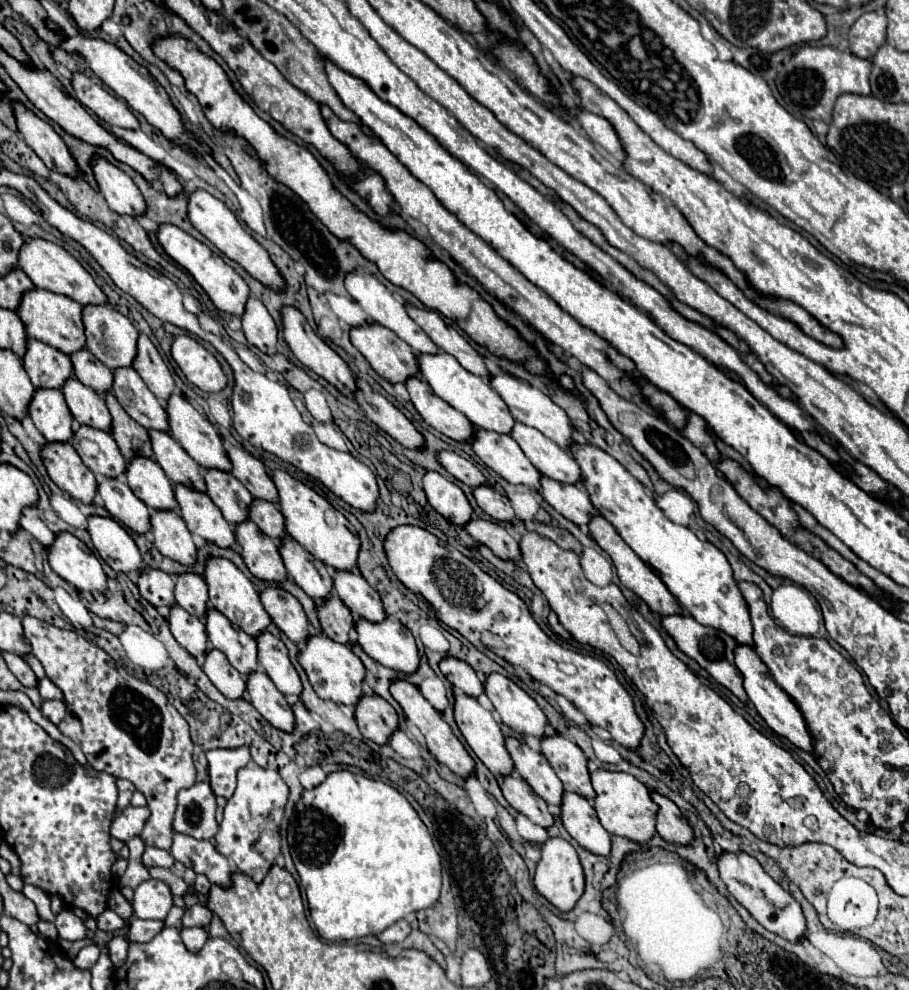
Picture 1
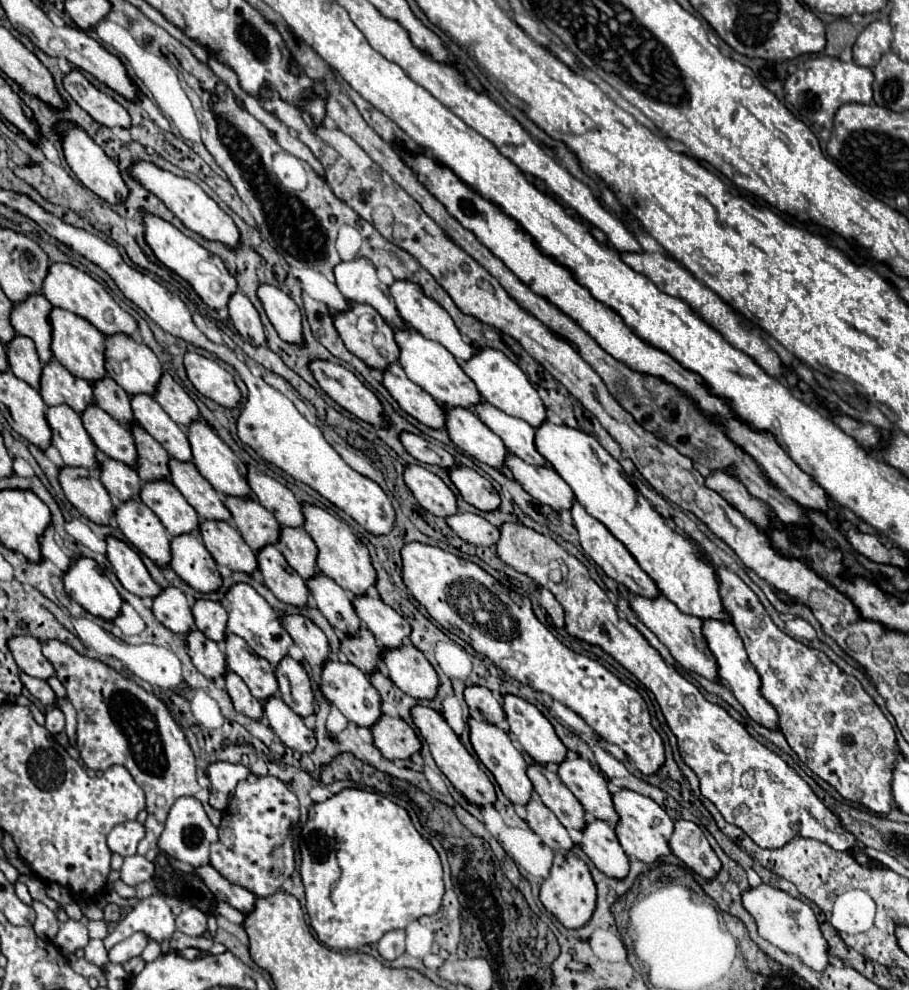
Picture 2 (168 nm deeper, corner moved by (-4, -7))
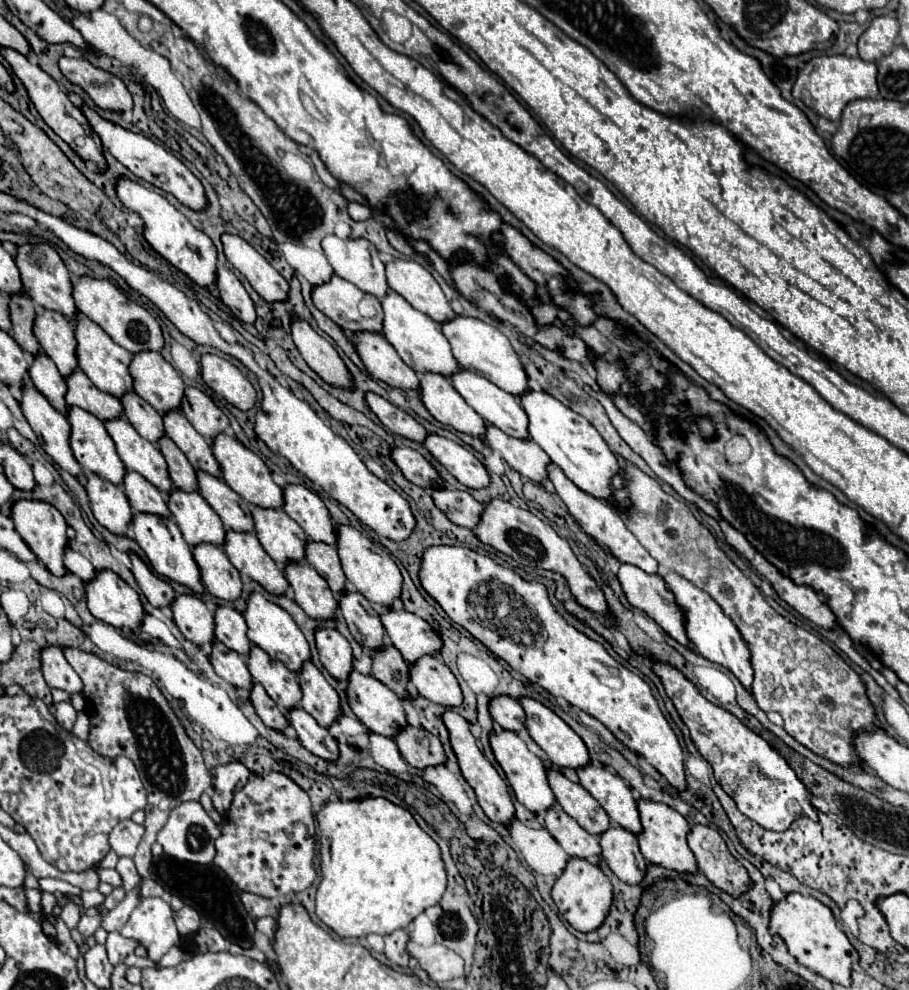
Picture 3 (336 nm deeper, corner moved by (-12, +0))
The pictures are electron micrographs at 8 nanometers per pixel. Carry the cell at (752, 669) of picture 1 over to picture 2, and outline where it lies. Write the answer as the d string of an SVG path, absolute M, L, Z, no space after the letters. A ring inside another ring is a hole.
M703 619L703 627L701 633L707 641L707 647L717 663L717 673L723 681L727 681L731 693L735 695L735 699L743 705L743 709L747 711L747 715L757 721L759 725L765 725L769 729L777 729L777 711L773 711L773 707L769 707L769 703L765 703L765 699L761 699L761 695L757 695L757 683L761 683L761 679L757 679L757 671L753 671L753 665L749 663L749 657L745 653L745 647L741 643L741 637L737 635L735 627L729 621L719 621L719 619Z

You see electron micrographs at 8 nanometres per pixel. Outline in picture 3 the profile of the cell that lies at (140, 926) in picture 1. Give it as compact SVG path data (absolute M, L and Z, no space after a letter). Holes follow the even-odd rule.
M109 932L107 942L105 942L105 948L107 948L107 954L109 954L109 962L111 962L113 966L123 964L125 958L135 952L137 946L139 946L137 940L123 938L119 932Z

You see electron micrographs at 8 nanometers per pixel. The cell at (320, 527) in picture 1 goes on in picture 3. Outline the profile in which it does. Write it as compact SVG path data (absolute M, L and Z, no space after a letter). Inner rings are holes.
M337 526L337 552L339 552L339 560L343 566L343 572L347 576L347 582L353 586L353 590L357 590L359 594L363 594L369 602L381 606L381 608L389 608L393 598L399 596L401 592L401 572L397 568L397 564L393 562L393 558L377 544L373 544L369 538L365 538L357 528L353 526Z

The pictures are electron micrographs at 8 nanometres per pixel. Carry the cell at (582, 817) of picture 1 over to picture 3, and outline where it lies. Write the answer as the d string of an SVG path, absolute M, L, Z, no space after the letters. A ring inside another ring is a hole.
M611 826L603 834L599 834L599 846L601 858L619 880L627 884L641 882L647 870L647 860L641 856L637 836L633 832L621 826Z

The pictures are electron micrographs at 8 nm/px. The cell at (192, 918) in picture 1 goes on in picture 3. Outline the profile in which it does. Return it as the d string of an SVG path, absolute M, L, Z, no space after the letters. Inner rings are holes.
M183 906L175 914L175 922L177 922L177 928L179 928L181 936L195 934L201 928L201 916L199 916L199 912L195 908L189 908L189 906Z

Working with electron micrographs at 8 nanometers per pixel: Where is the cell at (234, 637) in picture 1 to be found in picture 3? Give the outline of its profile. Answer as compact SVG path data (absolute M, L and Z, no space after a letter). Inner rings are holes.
M257 646L249 650L247 664L253 680L265 688L265 692L277 702L277 706L291 710L299 704L301 688L297 676L293 676L293 672L289 672L285 664L281 664L279 660L271 660Z

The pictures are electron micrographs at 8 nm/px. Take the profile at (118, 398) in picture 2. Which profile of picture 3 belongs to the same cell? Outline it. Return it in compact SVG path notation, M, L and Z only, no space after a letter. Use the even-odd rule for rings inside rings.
M125 392L125 396L121 396L119 400L123 406L123 416L143 438L147 438L149 442L157 442L165 434L161 414L145 400L141 400L141 396L137 396L135 392Z

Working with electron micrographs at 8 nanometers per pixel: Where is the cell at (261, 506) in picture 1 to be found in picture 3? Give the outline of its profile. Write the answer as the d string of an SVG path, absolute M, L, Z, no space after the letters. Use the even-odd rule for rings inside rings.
M309 540L305 544L305 560L327 580L331 592L339 598L345 590L345 574L337 556L337 548Z

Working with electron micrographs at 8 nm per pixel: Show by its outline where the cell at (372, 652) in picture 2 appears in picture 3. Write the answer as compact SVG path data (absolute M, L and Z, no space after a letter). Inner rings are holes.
M383 646L377 648L373 654L373 676L389 686L399 698L407 698L407 682L409 682L409 668L405 660L401 660L401 652L397 648Z

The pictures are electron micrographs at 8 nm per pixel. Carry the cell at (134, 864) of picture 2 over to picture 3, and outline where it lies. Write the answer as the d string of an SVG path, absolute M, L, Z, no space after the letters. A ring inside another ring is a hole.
M119 858L115 870L117 870L117 872L121 874L121 878L123 878L123 888L125 888L125 892L131 892L133 888L139 886L141 876L139 876L139 872L137 872L137 868L135 868L135 864L133 864L131 858Z

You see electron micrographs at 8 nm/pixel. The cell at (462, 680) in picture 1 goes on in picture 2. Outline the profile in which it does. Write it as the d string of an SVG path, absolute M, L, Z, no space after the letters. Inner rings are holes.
M467 687L465 689L465 701L469 709L483 721L487 723L501 723L505 719L505 711L501 707L501 701L495 699L495 695L487 687Z

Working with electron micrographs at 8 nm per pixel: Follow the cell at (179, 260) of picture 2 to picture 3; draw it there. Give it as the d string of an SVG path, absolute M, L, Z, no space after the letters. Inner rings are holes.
M121 178L119 186L117 186L117 194L129 210L137 212L143 218L143 222L145 222L143 236L151 244L153 250L157 250L165 260L169 260L175 268L179 268L183 274L187 274L195 284L199 284L203 288L217 284L217 248L205 232L197 230L161 194L145 188L139 182Z

